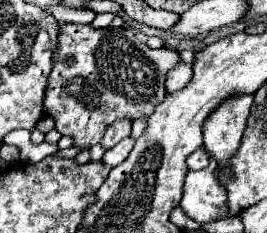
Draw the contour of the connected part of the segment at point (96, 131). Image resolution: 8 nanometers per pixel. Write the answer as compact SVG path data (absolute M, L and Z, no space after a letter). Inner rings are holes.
M60 25L60 45L54 57L54 69L50 73L50 83L44 97L44 113L56 121L56 129L62 135L74 137L74 145L80 149L90 149L100 143L106 127L110 127L116 119L128 117L148 117L156 105L166 97L166 73L180 61L174 49L150 49L140 43L132 29L94 29L92 25Z

